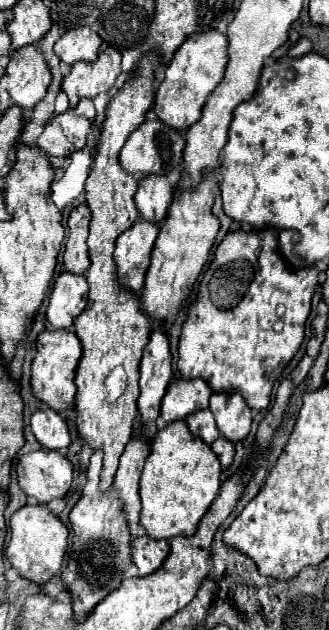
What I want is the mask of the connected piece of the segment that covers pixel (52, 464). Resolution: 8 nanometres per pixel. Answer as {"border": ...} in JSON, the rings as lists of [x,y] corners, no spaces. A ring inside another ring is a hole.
{"border":[[[32,451],[18,457],[16,479],[26,495],[48,503],[54,497],[64,497],[70,489],[72,463],[60,451]]]}

